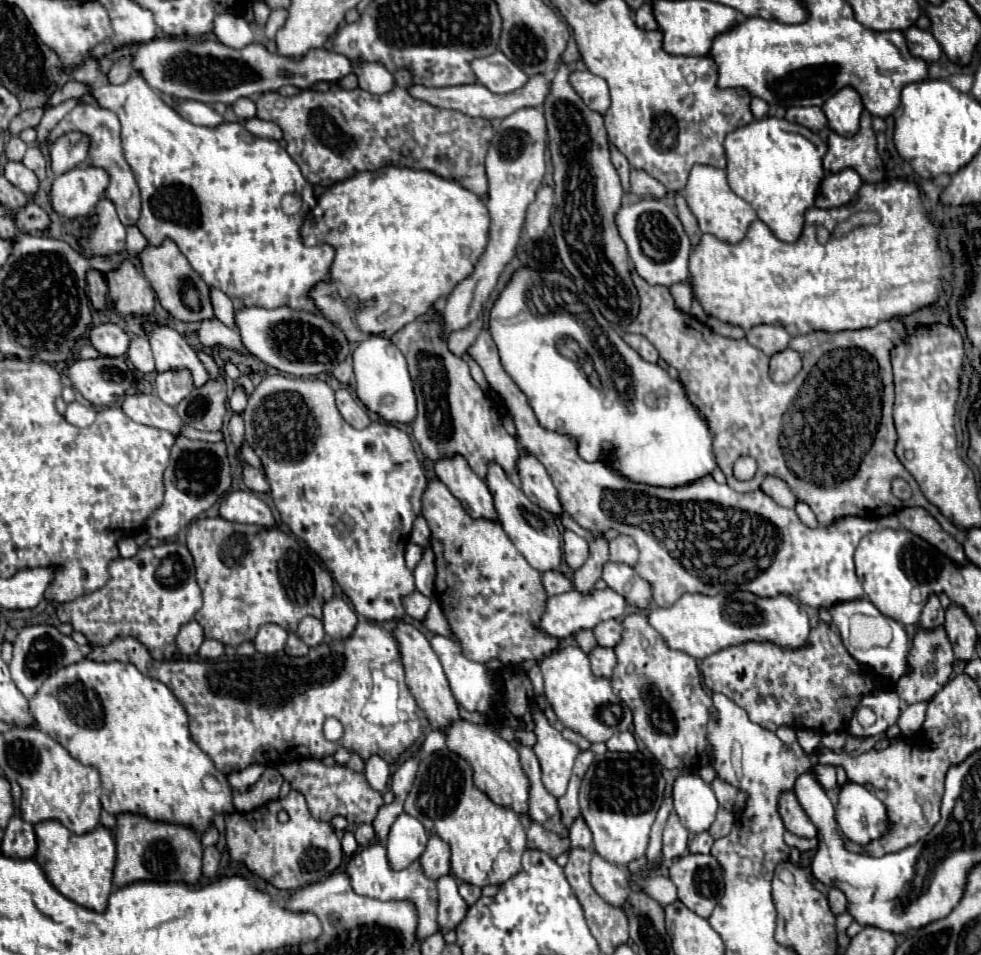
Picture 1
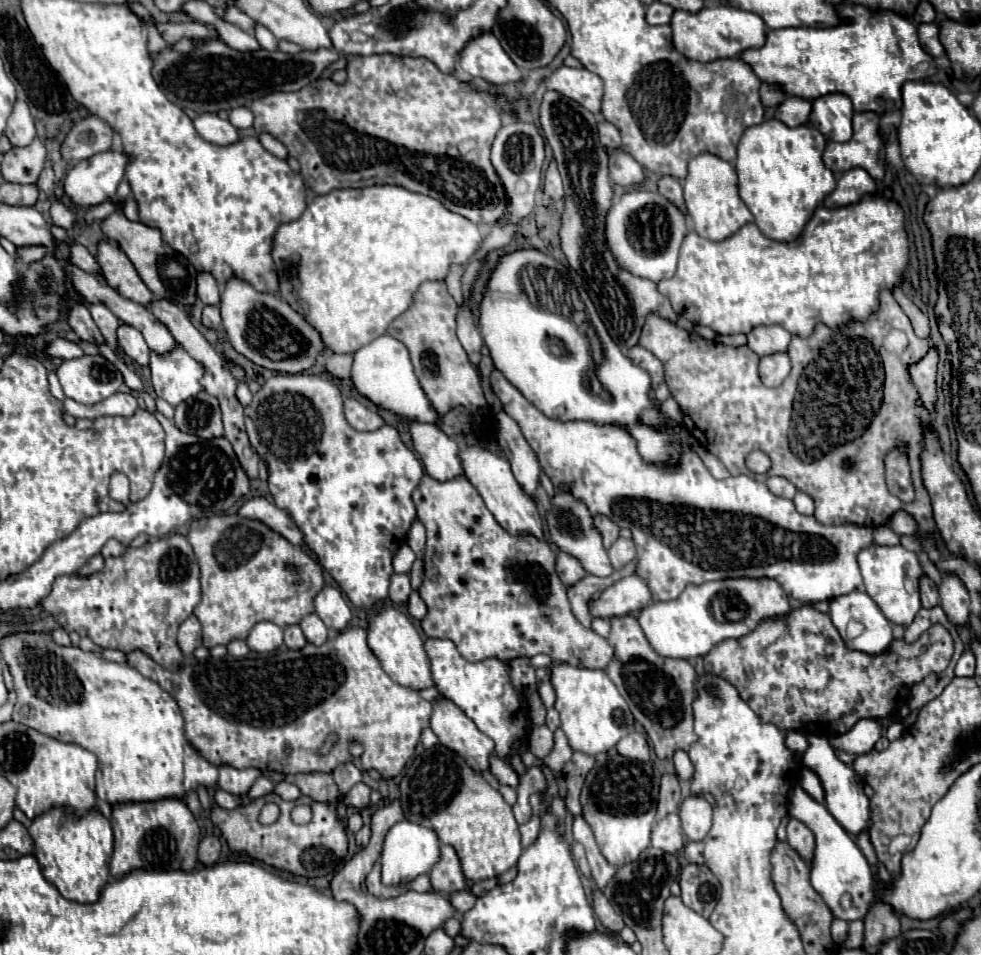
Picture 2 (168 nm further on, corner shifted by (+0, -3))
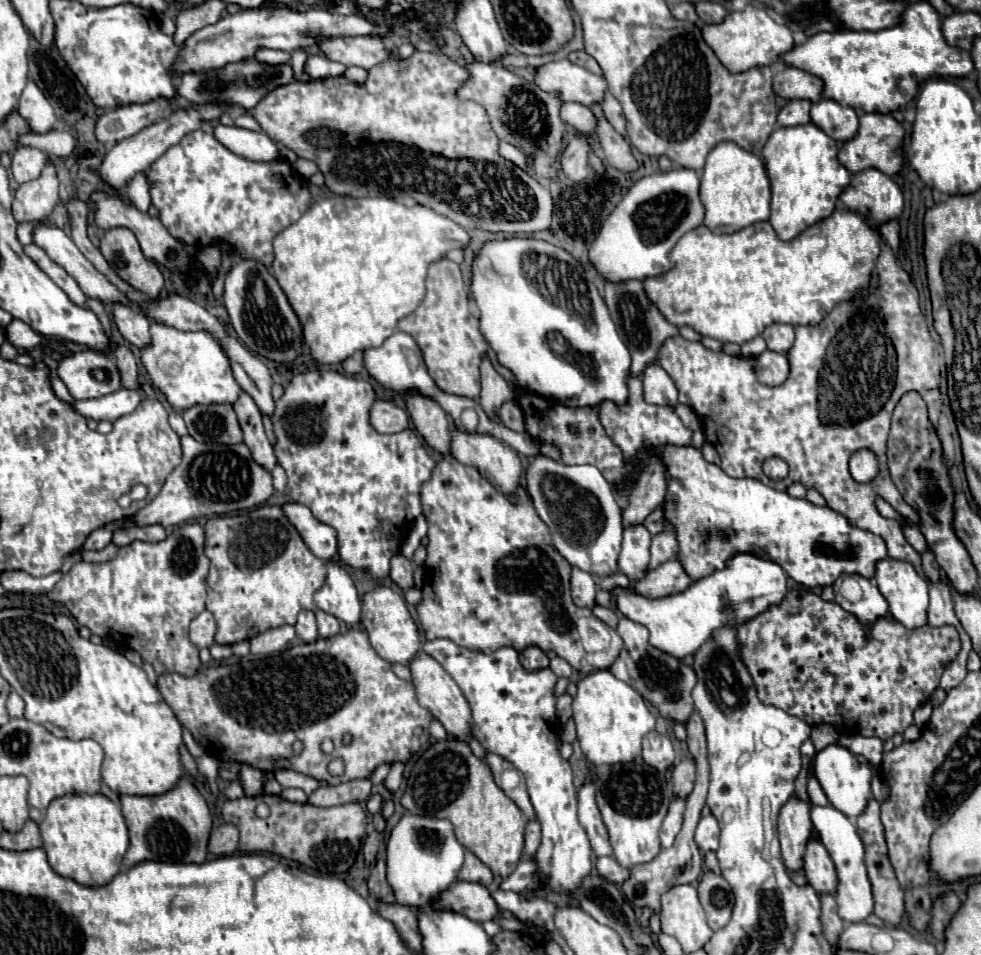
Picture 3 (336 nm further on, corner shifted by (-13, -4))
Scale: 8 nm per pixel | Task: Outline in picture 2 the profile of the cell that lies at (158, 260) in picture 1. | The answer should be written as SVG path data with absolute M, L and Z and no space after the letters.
M111 214L101 222L101 230L109 240L115 240L119 248L129 256L135 270L139 272L141 280L147 284L147 288L157 298L167 298L175 302L181 308L193 308L197 302L197 270L191 266L187 258L183 258L179 252L171 250L167 242L163 242L159 230L149 228L139 222L129 222L123 214Z

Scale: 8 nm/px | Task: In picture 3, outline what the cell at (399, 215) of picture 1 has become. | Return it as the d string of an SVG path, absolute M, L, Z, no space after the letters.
M330 197L330 199L322 199L322 201L316 201L308 207L308 211L292 225L288 225L284 231L280 231L274 239L274 263L272 263L272 273L276 277L276 281L280 283L282 291L288 295L288 303L292 303L292 309L296 311L296 315L300 315L300 323L304 327L304 345L310 349L312 357L318 361L318 363L328 363L328 365L334 365L334 363L342 363L344 359L348 359L354 351L358 349L370 349L370 347L378 347L382 345L382 341L386 337L390 337L394 331L396 331L396 325L402 317L410 315L418 305L420 301L424 299L424 279L426 279L426 271L428 271L428 265L442 259L446 255L446 251L454 249L454 247L464 247L468 245L470 237L468 237L468 231L462 229L458 223L450 221L448 217L444 215L438 215L436 211L428 209L428 207L422 207L422 205L414 205L414 207L406 207L390 197Z

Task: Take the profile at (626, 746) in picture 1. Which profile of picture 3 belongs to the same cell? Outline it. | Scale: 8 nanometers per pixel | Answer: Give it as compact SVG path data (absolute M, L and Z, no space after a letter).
M650 731L642 743L642 757L658 771L666 771L674 763L674 749L670 739L658 731Z

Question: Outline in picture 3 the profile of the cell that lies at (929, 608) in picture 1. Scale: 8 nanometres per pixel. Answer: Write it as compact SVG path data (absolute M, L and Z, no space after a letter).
M926 549L924 553L922 553L922 569L924 569L924 573L926 573L926 577L932 581L932 583L936 583L936 581L940 581L940 567L938 567L938 563L936 563L936 559L934 559L934 555L932 555L932 551L930 549Z

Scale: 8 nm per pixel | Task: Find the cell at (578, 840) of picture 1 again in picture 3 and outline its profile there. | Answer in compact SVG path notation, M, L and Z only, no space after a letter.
M600 857L596 867L598 867L598 873L604 879L608 879L608 881L612 881L616 885L622 885L624 879L628 879L628 875L630 875L630 871L624 869L622 865L618 865L618 861L612 859L612 857Z

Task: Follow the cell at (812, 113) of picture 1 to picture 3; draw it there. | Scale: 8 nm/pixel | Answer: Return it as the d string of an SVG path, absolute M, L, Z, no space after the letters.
M792 99L792 101L788 101L780 109L776 125L778 127L788 127L788 125L810 123L810 107L812 107L812 103L804 101L804 99Z

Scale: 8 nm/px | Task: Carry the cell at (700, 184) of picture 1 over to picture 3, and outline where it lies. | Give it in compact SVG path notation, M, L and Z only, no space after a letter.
M732 141L718 143L708 153L702 169L700 199L706 207L704 225L712 233L736 233L752 223L766 221L770 215L770 179L762 157L744 151Z

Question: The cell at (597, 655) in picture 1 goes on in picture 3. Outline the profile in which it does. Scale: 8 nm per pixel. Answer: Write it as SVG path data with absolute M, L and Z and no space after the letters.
M446 453L422 487L422 507L428 521L428 559L424 563L422 601L416 605L418 621L428 641L450 639L460 647L482 651L486 655L500 647L522 651L538 645L542 651L554 651L576 671L592 673L608 669L622 649L620 635L596 619L590 609L576 607L570 597L570 563L552 545L546 523L536 515L532 499L522 485L516 487L518 501L510 501L476 467L462 465Z

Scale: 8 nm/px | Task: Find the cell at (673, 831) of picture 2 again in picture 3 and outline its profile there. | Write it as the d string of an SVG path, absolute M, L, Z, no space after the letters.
M672 797L670 801L670 809L668 815L662 821L662 829L660 829L660 841L662 847L670 847L682 827L682 815L684 815L684 805L686 801L682 797Z

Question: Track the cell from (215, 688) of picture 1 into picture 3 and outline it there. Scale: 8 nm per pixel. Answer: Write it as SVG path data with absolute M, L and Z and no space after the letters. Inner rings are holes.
M350 629L328 639L318 637L316 643L292 645L286 651L274 653L272 663L270 655L246 655L236 663L208 667L192 677L182 677L176 673L160 675L158 689L162 691L164 701L176 713L178 721L188 727L194 739L206 749L206 753L216 757L218 761L238 761L260 771L292 769L312 779L326 781L328 785L340 785L342 781L370 777L370 773L380 763L408 761L430 737L428 725L432 713L418 705L412 683L392 673L390 665L372 649L368 633L360 629ZM344 733L352 735L352 741L348 745L344 745L342 741ZM324 739L334 741L334 753L326 755L320 749ZM296 741L302 741L300 755L294 755L292 751L292 745ZM334 759L344 761L344 775L340 777L332 777L328 773L328 763Z

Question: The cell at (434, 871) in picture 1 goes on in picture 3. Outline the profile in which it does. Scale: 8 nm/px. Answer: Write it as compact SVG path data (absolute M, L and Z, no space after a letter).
M466 851L466 861L464 861L464 867L462 867L458 879L472 881L472 883L482 883L482 885L490 885L494 881L492 871L470 851Z

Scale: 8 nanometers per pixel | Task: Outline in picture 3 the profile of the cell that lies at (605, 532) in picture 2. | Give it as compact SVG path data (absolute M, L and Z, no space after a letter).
M652 455L648 467L642 471L638 483L626 497L624 507L624 527L642 523L666 497L666 467L658 455Z

